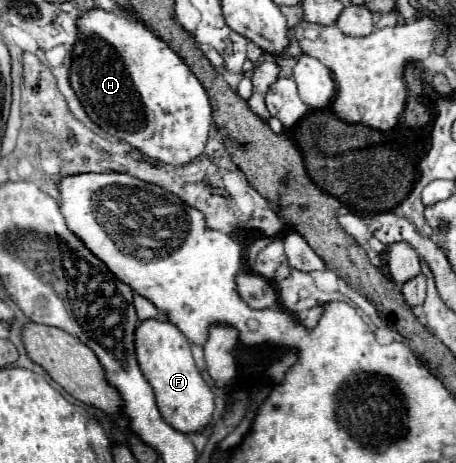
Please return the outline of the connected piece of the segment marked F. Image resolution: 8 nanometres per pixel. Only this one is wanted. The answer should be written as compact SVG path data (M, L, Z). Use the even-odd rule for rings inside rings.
M140 322L136 328L136 356L144 378L154 388L162 418L178 432L202 432L214 414L214 394L194 364L188 338L172 322Z

